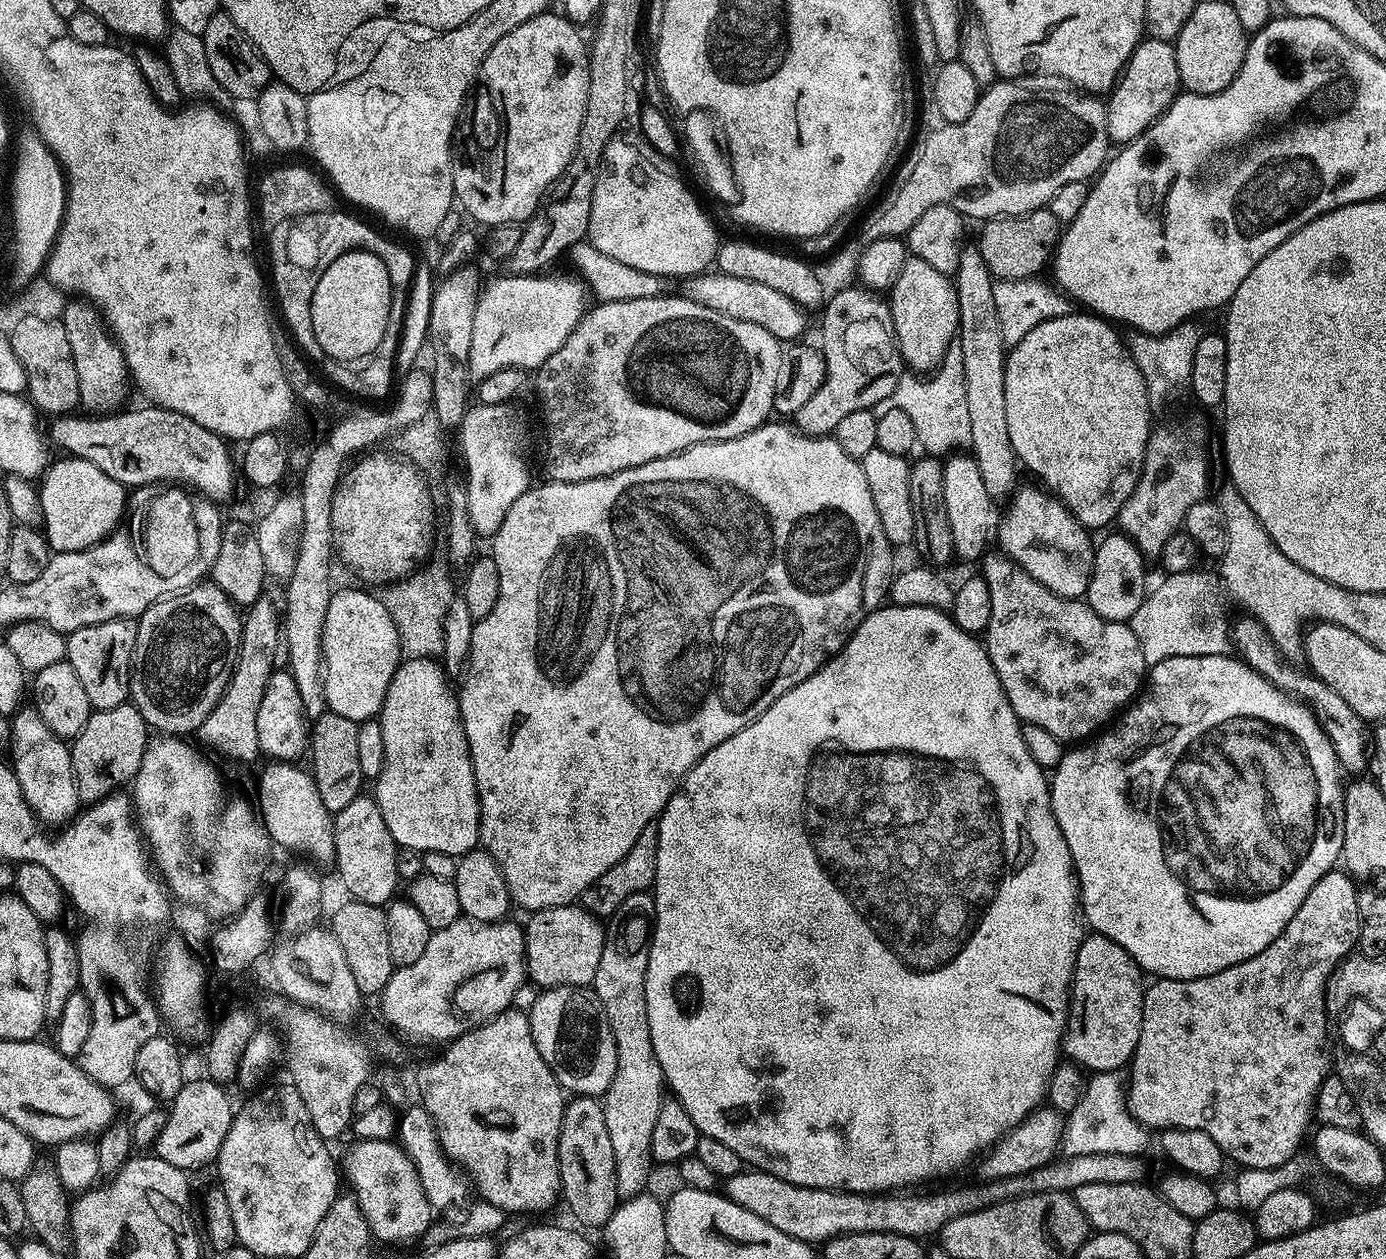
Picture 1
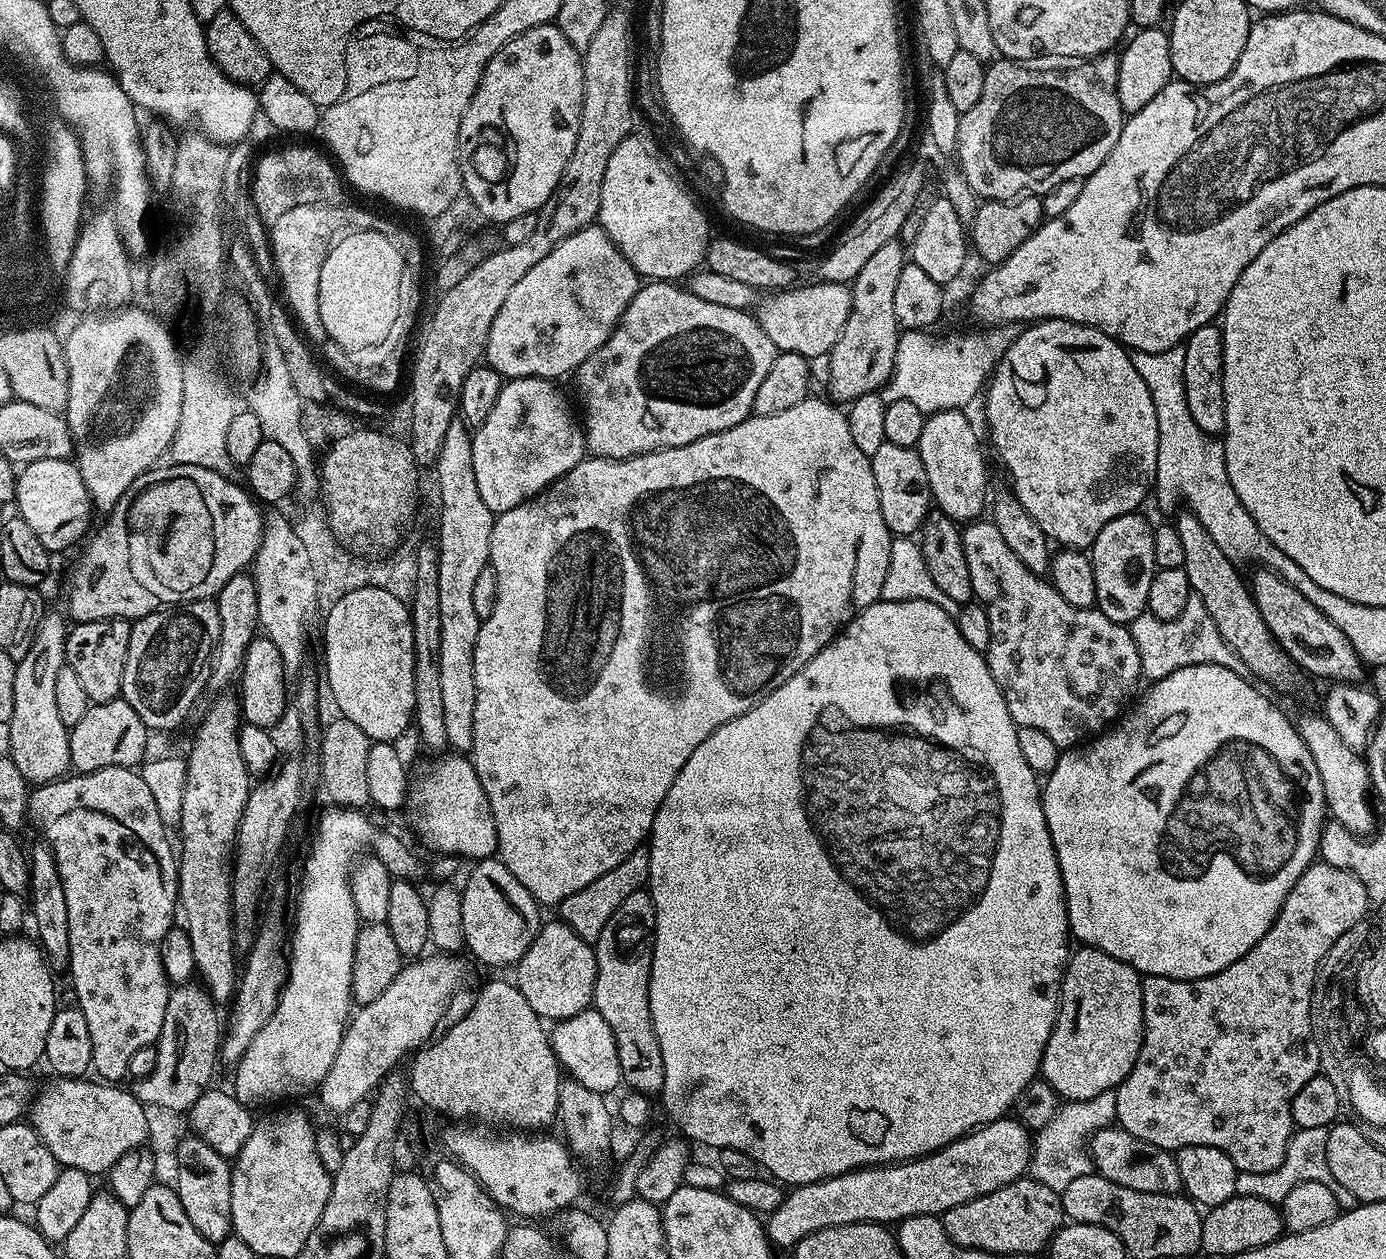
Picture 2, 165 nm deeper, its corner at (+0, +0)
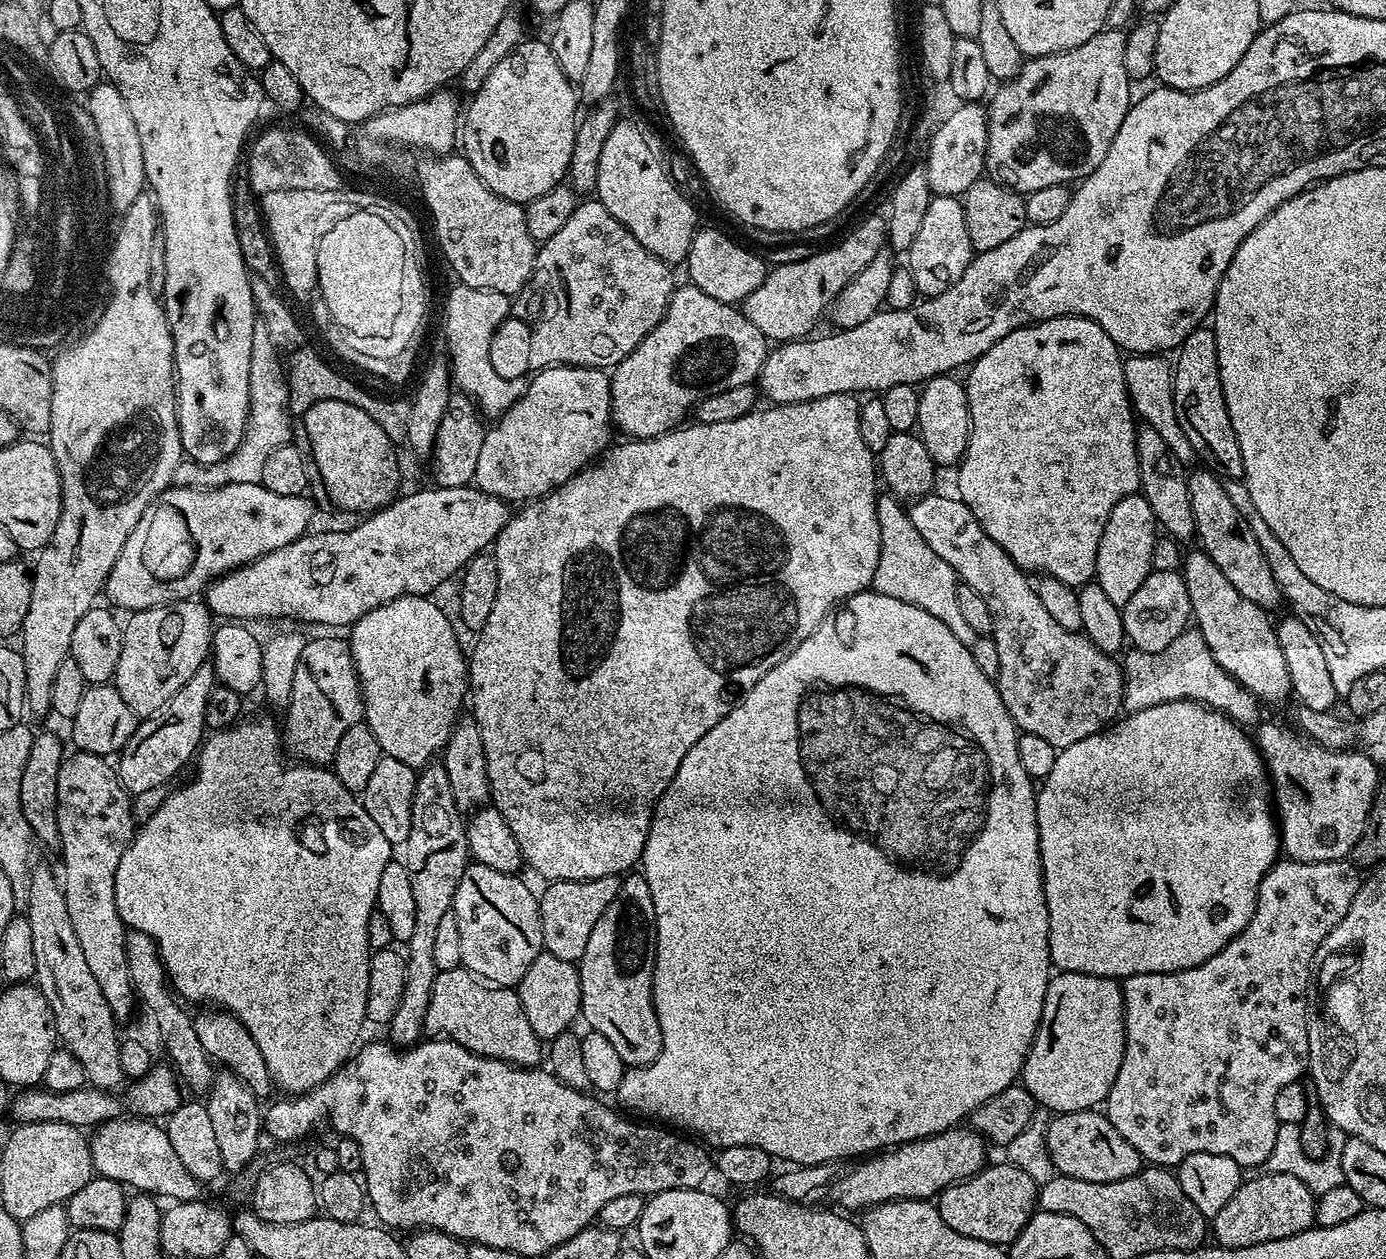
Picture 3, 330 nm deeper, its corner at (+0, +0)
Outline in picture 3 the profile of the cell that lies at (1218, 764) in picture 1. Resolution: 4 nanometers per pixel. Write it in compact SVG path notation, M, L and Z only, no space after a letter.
M1176 700L1150 706L1149 709L1128 712L1123 718L1117 719L1115 723L1105 728L1103 732L1096 732L1090 738L1082 738L1082 742L1074 742L1074 746L1066 746L1057 751L1054 767L1051 768L1050 774L1039 785L1036 793L1036 825L1040 835L1040 861L1042 862L1042 878L1044 879L1044 897L1046 898L1046 910L1050 922L1048 945L1050 946L1053 969L1062 972L1077 972L1078 974L1094 974L1095 976L1110 976L1113 978L1123 978L1134 974L1177 972L1178 970L1193 968L1210 958L1214 958L1214 954L1221 952L1236 935L1242 930L1246 930L1250 918L1254 918L1258 886L1273 864L1277 863L1282 852L1278 820L1274 815L1274 800L1270 795L1270 773L1265 765L1264 757L1260 755L1260 749L1256 747L1255 739L1249 733L1247 736L1246 733L1248 732L1241 725L1221 711L1208 708L1207 705L1194 700Z

